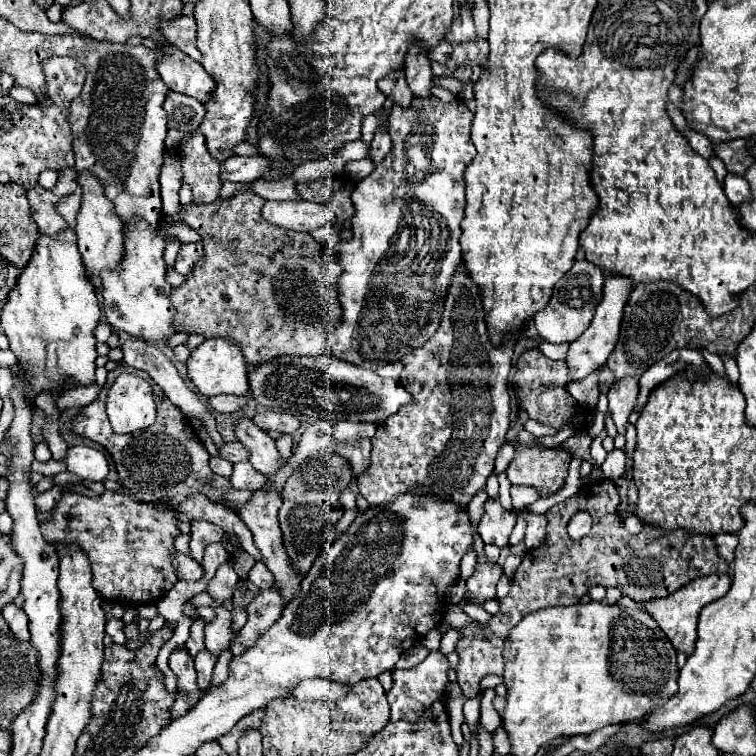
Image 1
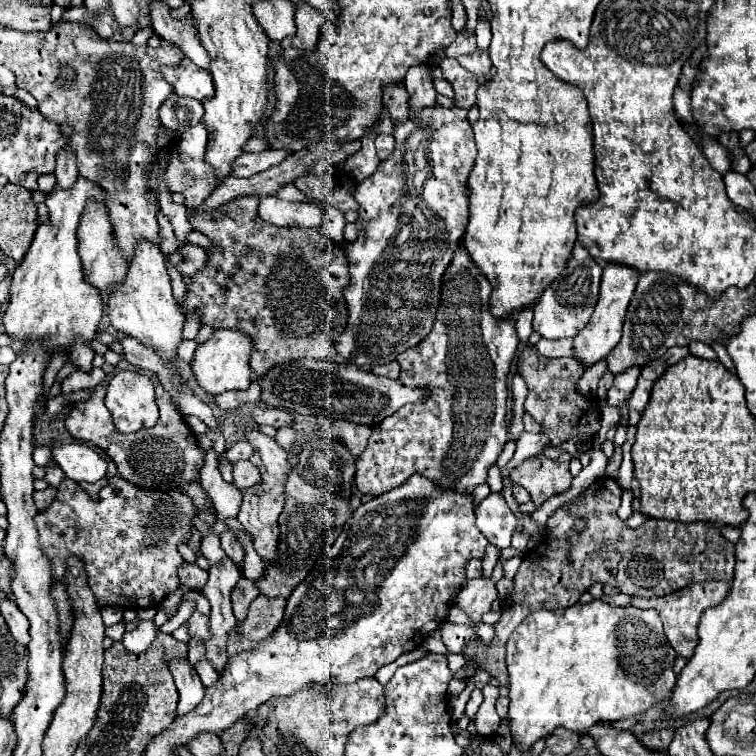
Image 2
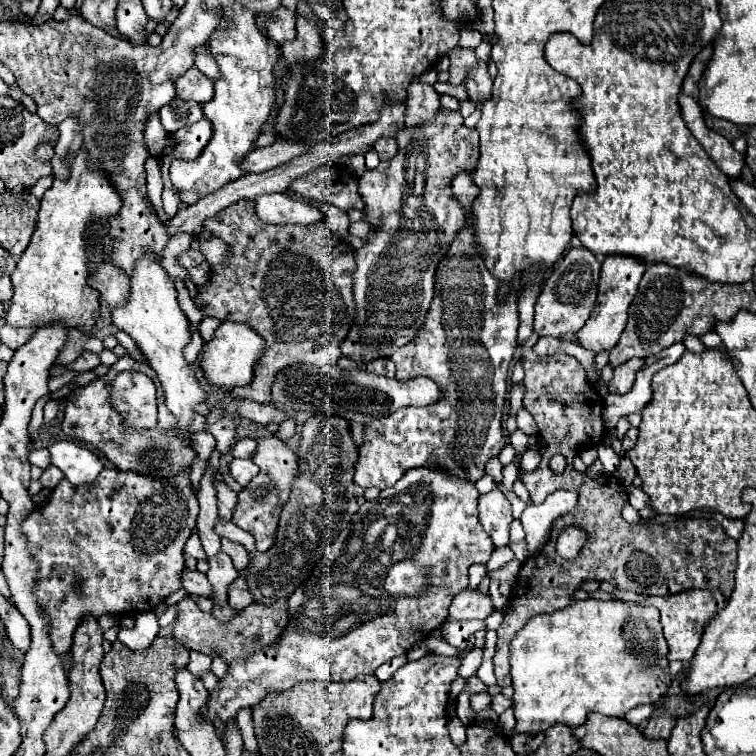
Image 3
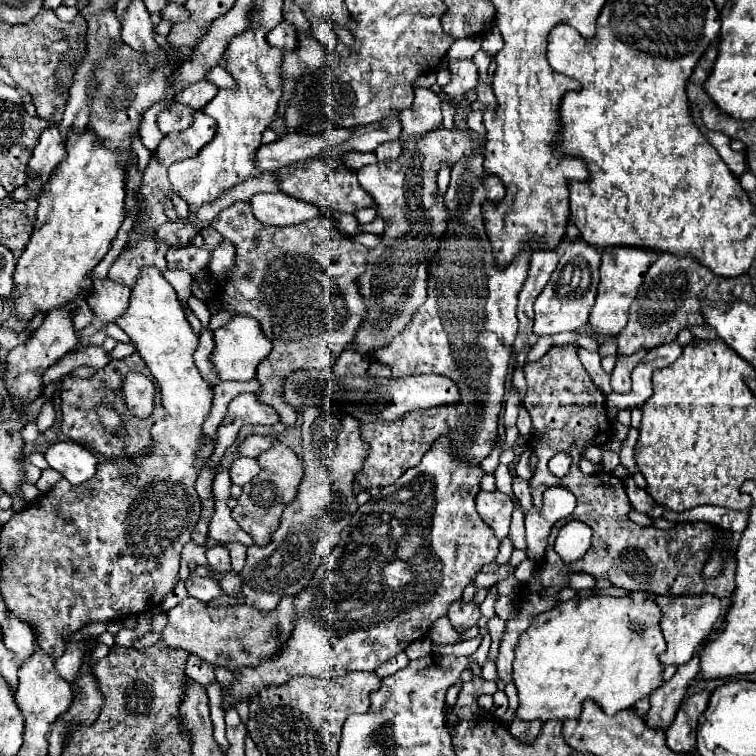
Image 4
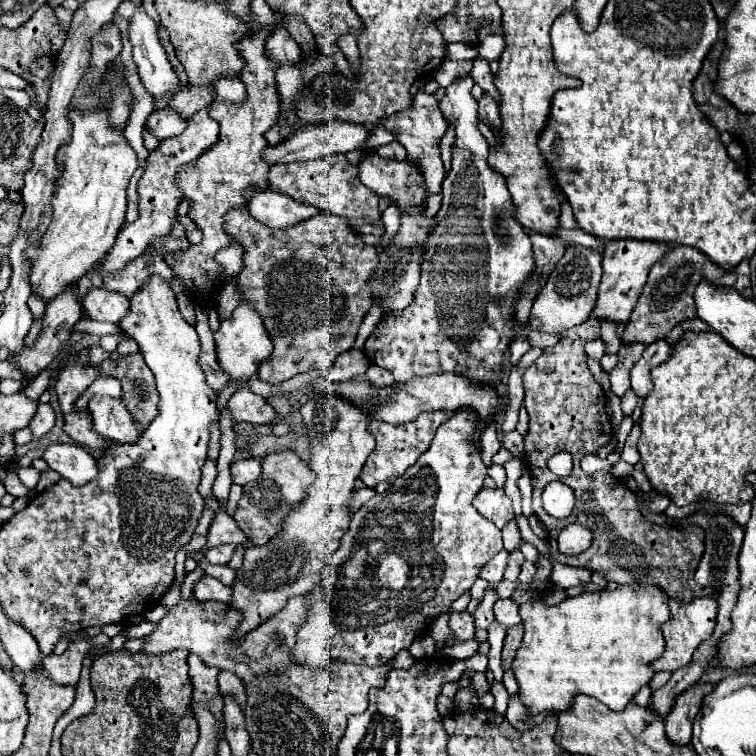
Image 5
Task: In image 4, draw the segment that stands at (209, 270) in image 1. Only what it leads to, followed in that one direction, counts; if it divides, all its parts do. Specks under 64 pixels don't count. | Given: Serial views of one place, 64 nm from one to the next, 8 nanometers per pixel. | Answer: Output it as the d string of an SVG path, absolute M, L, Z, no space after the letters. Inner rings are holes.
M236 202L220 212L218 218L210 224L218 230L226 240L230 240L236 248L236 264L226 274L226 284L222 288L222 296L214 302L214 310L228 310L232 314L246 314L258 320L264 336L272 342L270 354L258 364L256 380L260 382L258 400L272 406L280 414L280 422L286 428L296 424L296 410L282 402L278 388L282 386L282 378L300 368L328 368L338 356L348 348L354 340L354 334L366 314L362 296L358 294L358 276L366 268L368 248L352 242L352 238L340 234L330 216L320 216L310 222L302 222L296 226L266 226L258 222L250 210L250 202Z

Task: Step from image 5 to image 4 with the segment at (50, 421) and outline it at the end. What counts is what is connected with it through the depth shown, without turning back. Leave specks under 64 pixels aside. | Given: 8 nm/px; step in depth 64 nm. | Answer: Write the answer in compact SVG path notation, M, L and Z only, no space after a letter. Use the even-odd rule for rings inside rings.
M46 400L46 404L42 406L42 410L38 414L38 428L40 428L40 432L48 430L54 424L54 418L56 418L54 404L52 404L52 400Z

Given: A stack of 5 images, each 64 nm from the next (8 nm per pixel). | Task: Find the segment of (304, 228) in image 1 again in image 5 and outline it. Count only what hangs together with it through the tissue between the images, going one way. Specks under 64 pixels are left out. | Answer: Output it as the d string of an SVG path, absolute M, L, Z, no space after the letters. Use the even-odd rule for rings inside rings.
M256 192L248 202L250 214L270 228L290 228L318 214L316 206L302 204L282 192Z

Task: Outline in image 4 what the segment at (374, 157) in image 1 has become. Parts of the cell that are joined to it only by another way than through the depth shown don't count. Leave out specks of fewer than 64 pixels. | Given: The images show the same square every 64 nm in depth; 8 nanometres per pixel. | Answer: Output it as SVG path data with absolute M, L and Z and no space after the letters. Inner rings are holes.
M394 140L394 142L384 142L376 148L376 156L380 162L386 162L386 160L396 160L398 156L402 154L402 144L400 140Z

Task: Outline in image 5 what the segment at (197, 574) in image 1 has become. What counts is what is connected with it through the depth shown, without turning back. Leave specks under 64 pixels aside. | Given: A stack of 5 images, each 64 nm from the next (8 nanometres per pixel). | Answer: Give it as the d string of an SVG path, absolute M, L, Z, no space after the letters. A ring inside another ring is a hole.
M204 576L204 578L200 578L198 582L194 582L192 594L194 594L196 600L202 600L202 602L216 600L216 602L230 604L230 594L232 594L232 590L230 590L228 586L224 586L222 582L218 582L216 578Z

